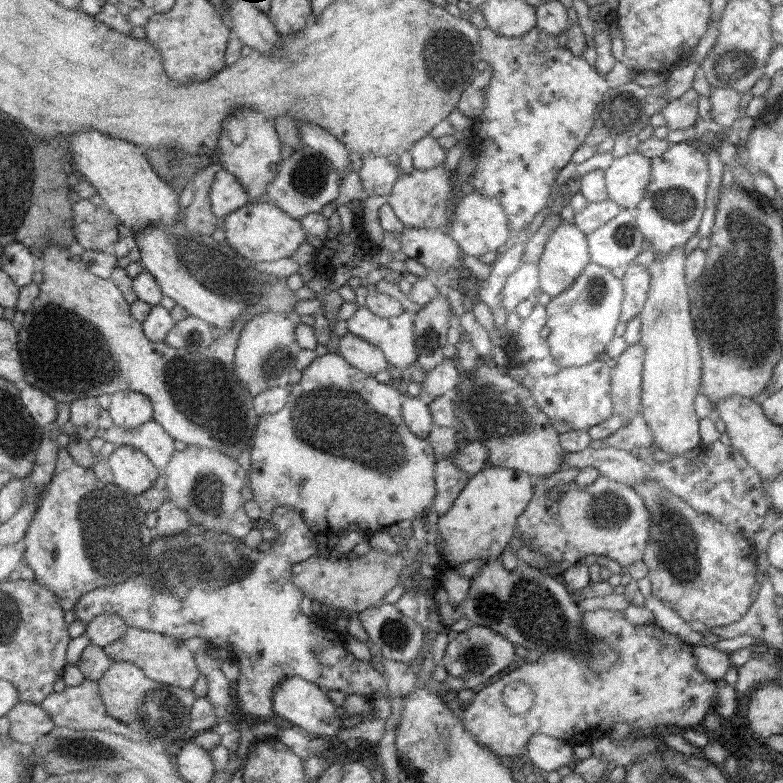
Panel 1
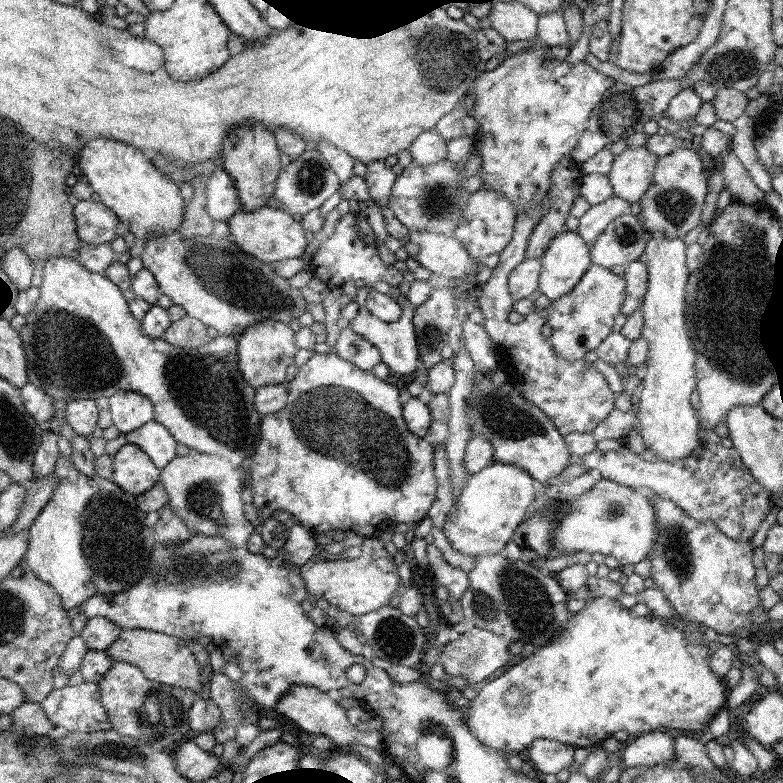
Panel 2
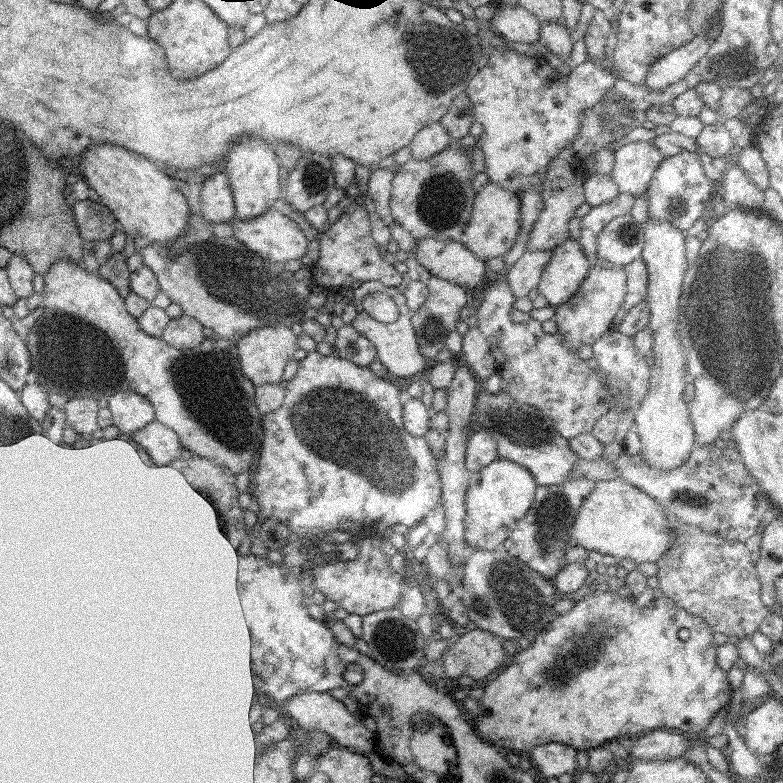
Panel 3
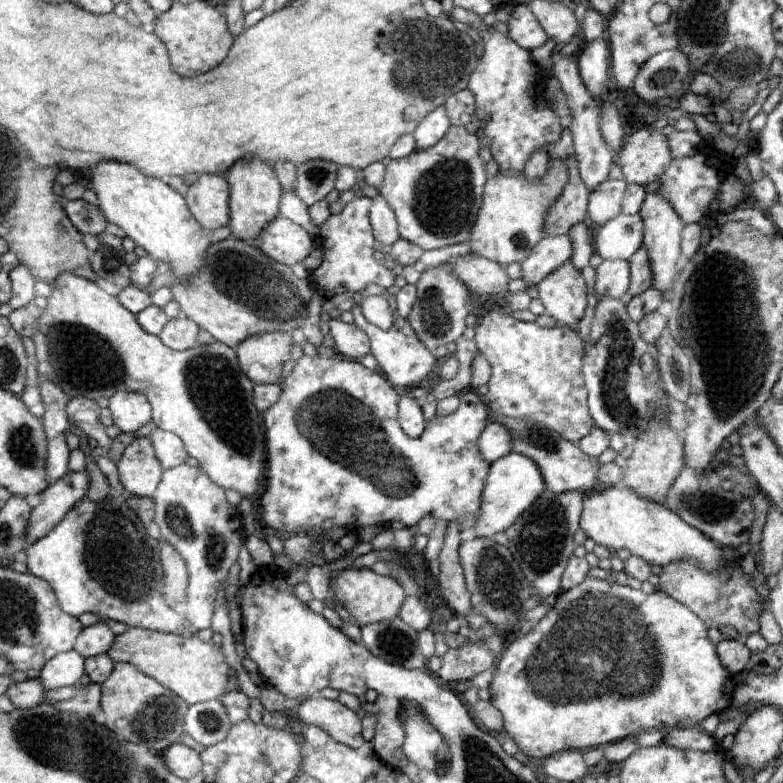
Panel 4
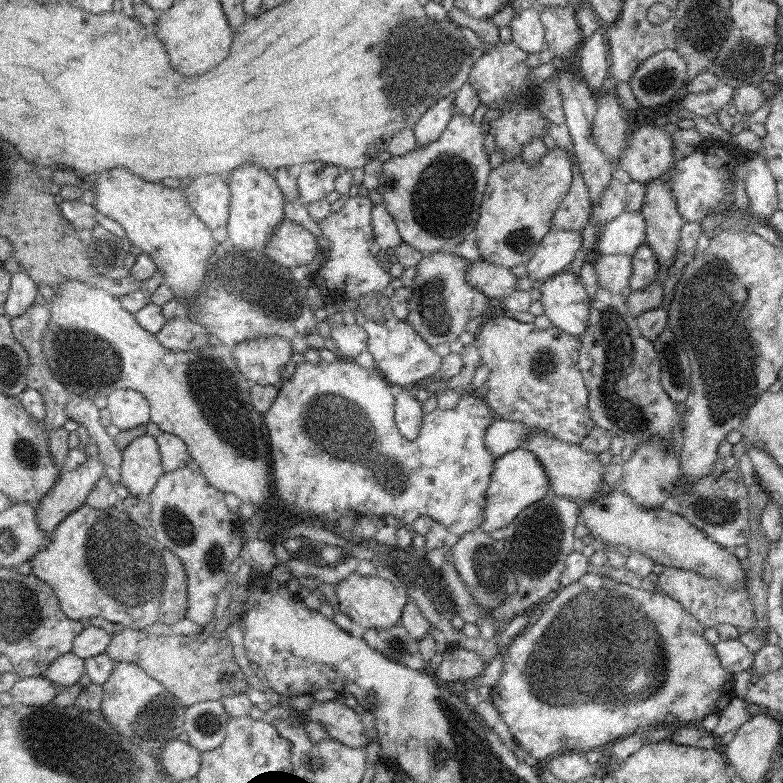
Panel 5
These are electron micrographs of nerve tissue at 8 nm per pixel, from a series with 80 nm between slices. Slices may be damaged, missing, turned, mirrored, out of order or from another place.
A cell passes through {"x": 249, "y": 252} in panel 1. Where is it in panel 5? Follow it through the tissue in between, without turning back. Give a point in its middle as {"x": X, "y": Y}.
{"x": 291, "y": 245}

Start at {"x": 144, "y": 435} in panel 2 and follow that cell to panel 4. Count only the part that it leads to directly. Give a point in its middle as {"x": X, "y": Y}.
{"x": 170, "y": 449}

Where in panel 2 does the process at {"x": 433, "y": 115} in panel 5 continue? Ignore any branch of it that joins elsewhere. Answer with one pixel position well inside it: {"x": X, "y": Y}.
{"x": 431, "y": 148}

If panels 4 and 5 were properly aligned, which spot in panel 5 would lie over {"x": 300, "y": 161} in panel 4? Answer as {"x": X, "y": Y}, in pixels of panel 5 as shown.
{"x": 300, "y": 161}

